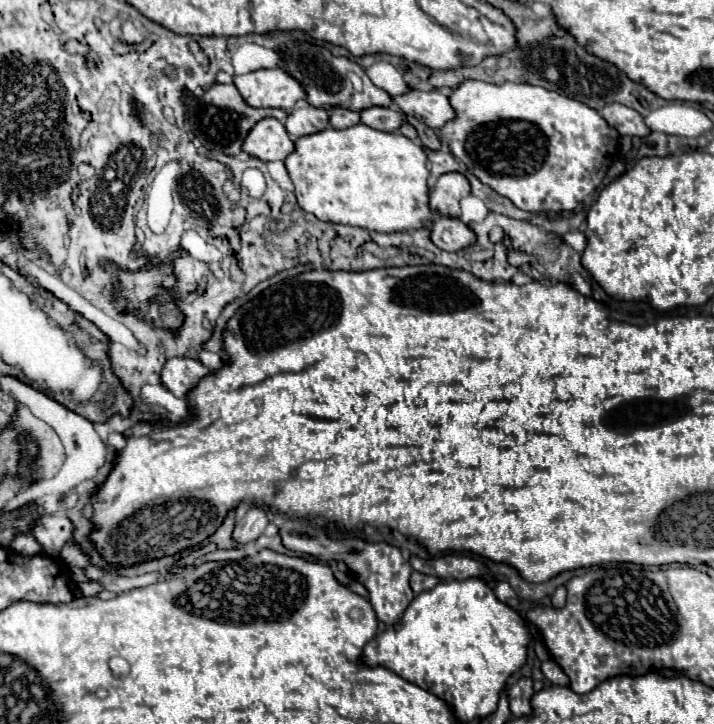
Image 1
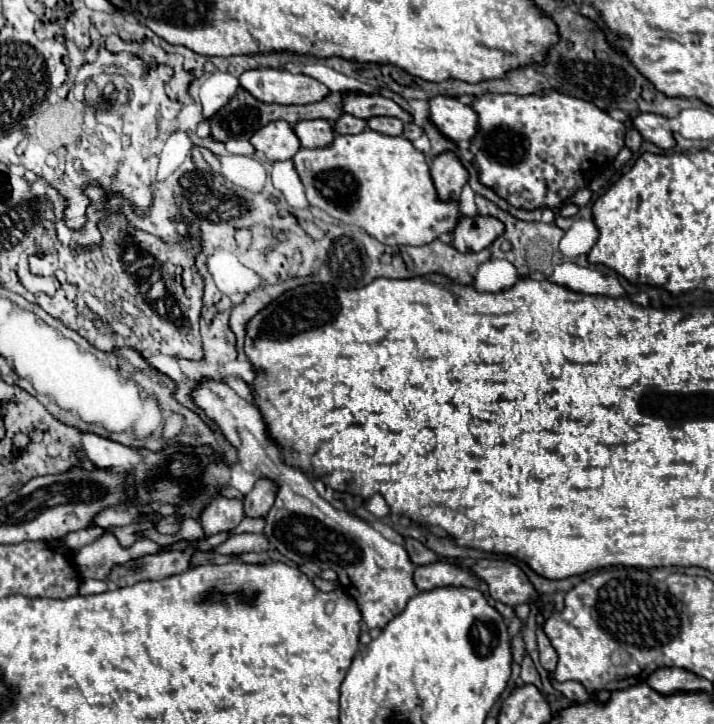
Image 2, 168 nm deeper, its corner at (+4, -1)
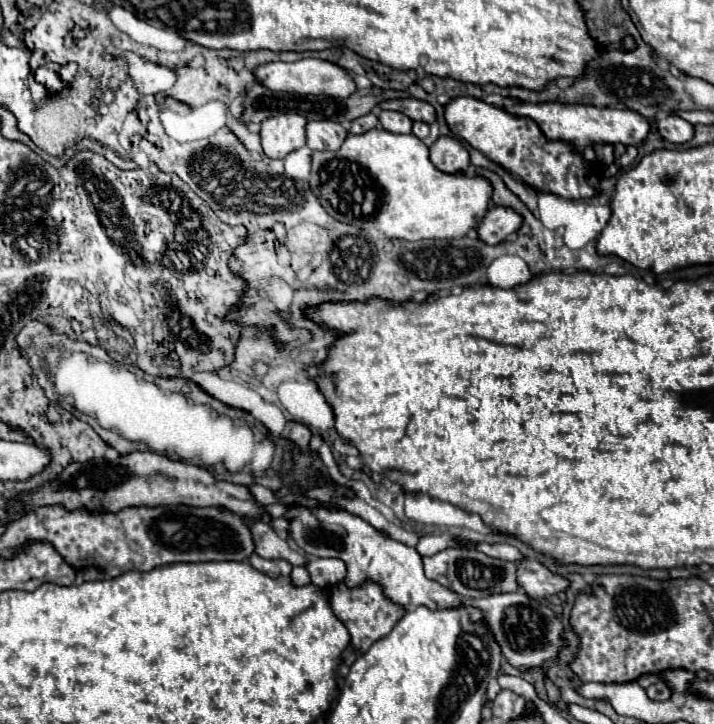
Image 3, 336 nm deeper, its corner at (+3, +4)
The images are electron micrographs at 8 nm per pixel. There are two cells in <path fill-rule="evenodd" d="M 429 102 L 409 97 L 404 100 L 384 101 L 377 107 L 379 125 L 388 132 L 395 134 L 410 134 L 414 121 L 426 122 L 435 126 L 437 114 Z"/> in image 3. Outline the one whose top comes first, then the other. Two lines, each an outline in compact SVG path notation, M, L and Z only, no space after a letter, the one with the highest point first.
M409 97L404 100L396 99L384 101L378 105L377 110L392 110L402 112L409 116L413 121L426 122L430 126L435 126L437 114L433 105L424 100L418 100L415 97Z
M377 110L379 125L388 132L395 134L412 133L413 120L409 116L405 116L402 112L392 110Z

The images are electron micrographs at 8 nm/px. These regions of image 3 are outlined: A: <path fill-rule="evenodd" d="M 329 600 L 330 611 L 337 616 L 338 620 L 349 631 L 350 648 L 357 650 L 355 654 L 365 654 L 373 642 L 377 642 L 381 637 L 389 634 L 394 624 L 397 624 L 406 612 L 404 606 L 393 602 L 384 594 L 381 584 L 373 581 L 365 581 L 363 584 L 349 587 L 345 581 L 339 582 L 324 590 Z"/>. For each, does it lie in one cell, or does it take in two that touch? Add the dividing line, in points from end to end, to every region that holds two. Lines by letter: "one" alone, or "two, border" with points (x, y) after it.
A: one

